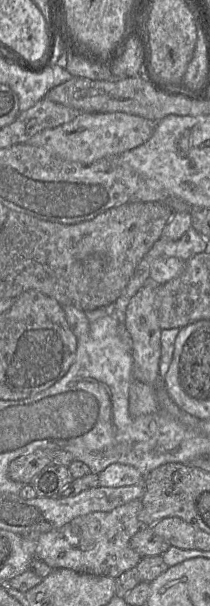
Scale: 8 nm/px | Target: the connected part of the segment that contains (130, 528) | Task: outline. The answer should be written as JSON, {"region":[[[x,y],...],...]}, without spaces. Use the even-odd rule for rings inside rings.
{"region":[[[136,499],[124,505],[118,506],[111,511],[92,512],[78,516],[72,519],[69,523],[52,531],[30,533],[29,535],[23,535],[23,537],[35,542],[36,557],[43,560],[52,569],[66,568],[80,573],[116,578],[123,572],[135,568],[142,558],[136,551],[132,549],[130,545],[131,538],[143,527],[138,519],[138,514],[141,507],[141,500]],[[94,522],[99,523],[99,527],[96,531],[89,528],[90,523]]]}

